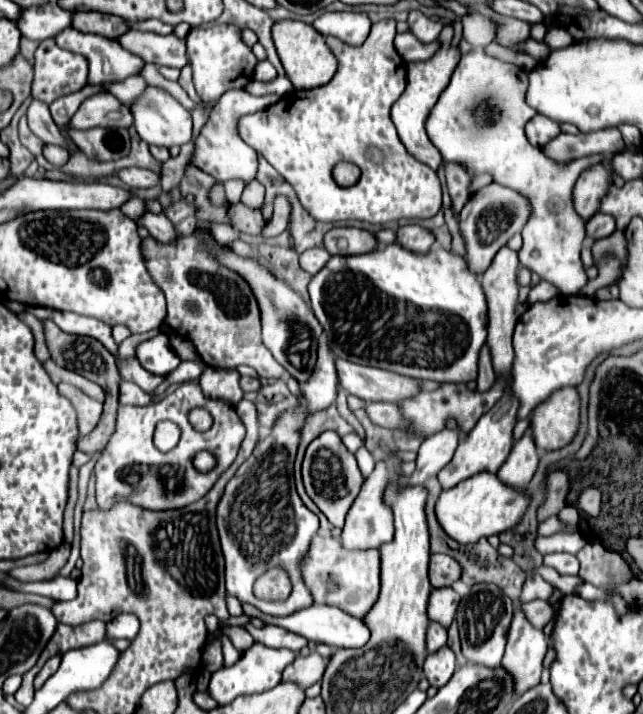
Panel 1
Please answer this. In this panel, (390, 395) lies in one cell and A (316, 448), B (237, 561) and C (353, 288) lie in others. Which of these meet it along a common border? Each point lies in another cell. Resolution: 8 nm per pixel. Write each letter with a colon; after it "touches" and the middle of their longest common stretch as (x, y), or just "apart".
A: apart
B: touches (336, 373)
C: touches (377, 367)

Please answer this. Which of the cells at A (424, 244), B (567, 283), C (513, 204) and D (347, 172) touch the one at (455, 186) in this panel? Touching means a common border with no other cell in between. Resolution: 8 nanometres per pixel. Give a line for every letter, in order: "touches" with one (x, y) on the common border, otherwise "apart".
A: apart
B: touches (462, 166)
C: touches (465, 204)
D: apart

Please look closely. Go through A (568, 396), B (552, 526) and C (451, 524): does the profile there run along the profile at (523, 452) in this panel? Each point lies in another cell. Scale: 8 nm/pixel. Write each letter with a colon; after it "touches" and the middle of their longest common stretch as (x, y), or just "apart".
A: touches (534, 441)
B: apart
C: touches (506, 482)

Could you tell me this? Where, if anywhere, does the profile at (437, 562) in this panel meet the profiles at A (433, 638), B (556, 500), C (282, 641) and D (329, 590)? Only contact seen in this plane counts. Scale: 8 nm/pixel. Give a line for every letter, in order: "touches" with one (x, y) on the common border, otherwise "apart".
A: apart
B: apart
C: apart
D: apart

